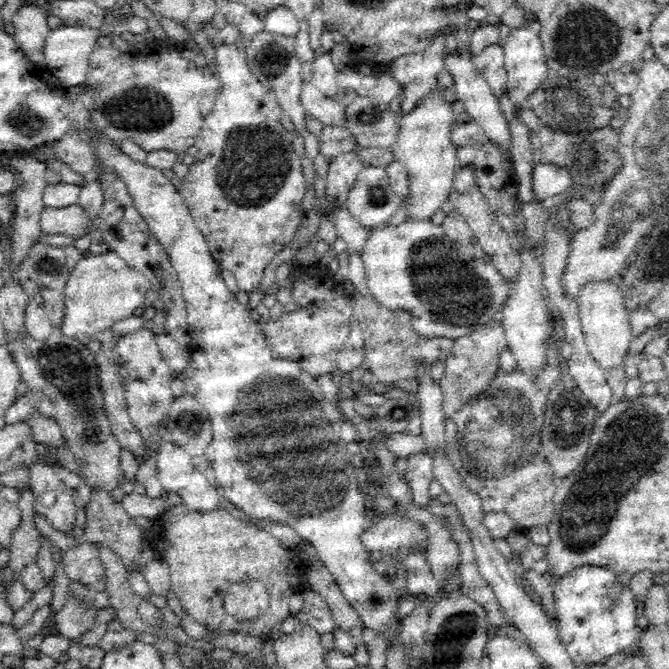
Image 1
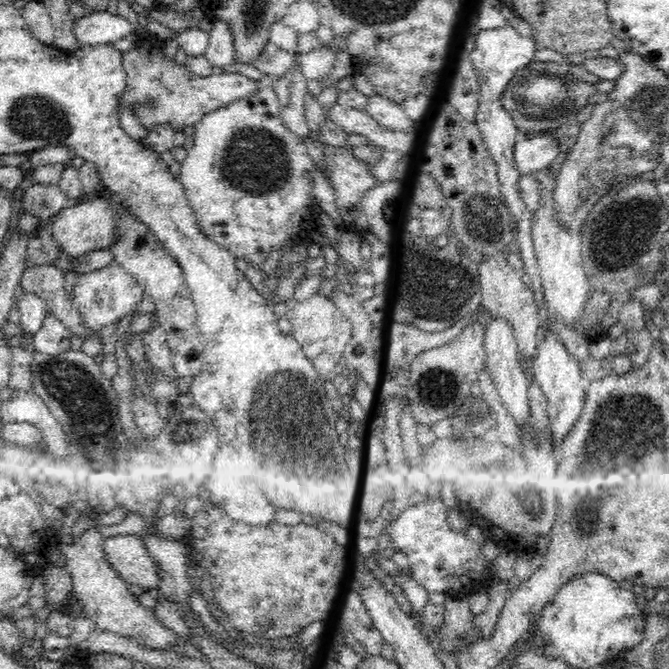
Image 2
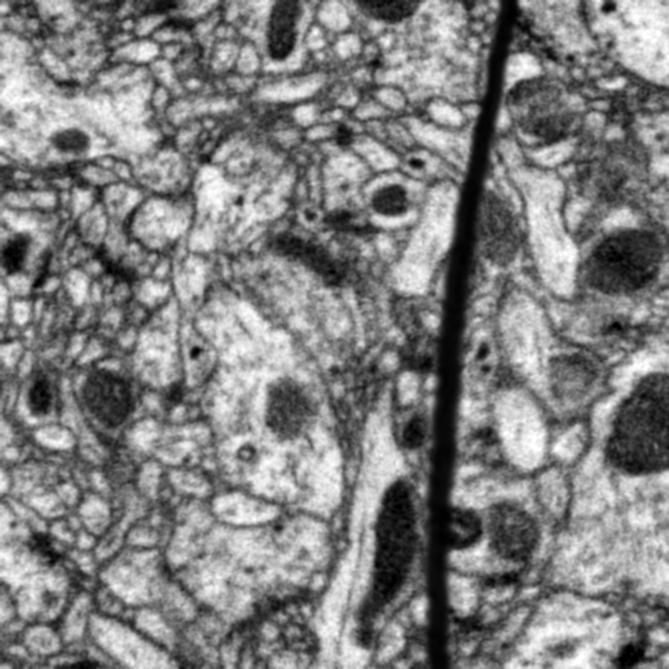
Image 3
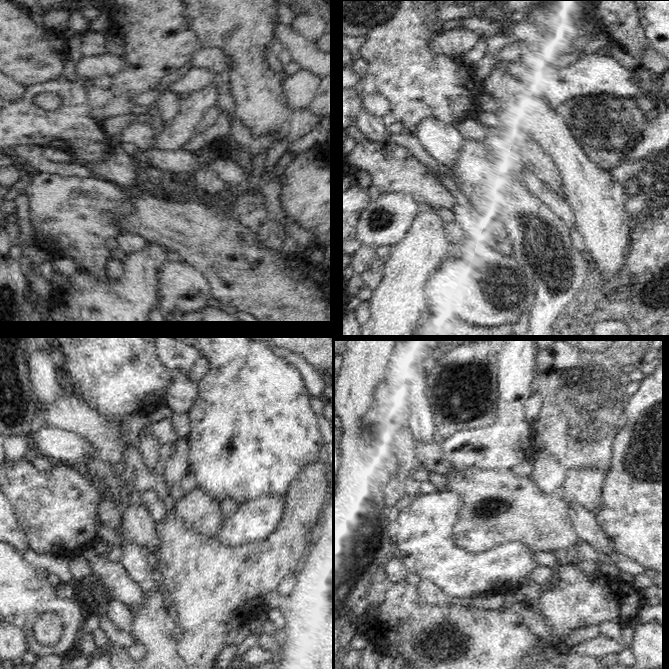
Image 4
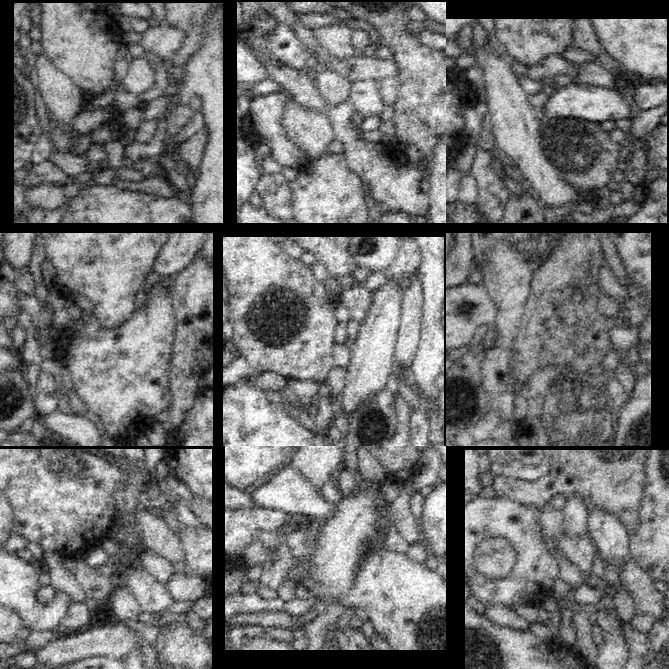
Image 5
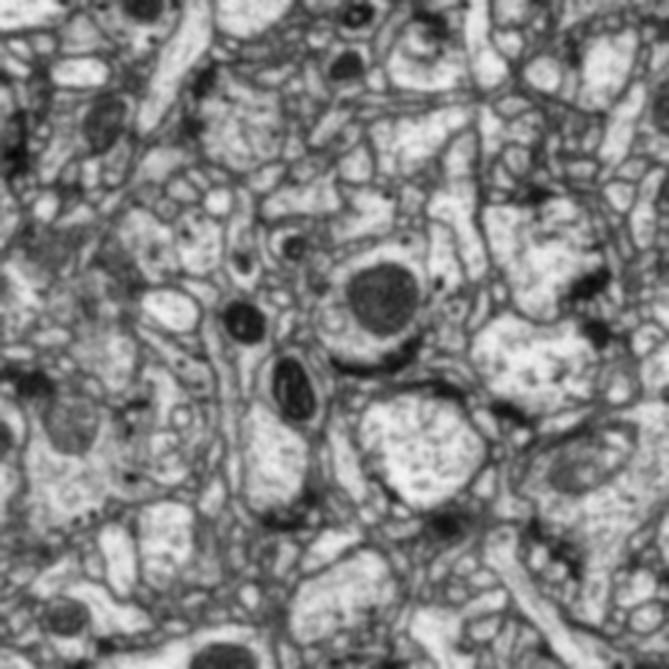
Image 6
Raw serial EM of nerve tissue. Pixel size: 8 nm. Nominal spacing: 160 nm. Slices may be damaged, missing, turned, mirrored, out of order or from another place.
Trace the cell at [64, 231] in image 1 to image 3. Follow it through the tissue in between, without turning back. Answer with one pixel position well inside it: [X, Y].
[157, 223]

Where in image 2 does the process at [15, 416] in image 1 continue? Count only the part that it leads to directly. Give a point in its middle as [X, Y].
[26, 407]

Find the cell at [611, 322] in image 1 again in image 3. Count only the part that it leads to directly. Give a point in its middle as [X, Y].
[553, 251]

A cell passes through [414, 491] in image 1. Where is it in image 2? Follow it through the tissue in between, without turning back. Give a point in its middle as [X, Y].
[395, 449]

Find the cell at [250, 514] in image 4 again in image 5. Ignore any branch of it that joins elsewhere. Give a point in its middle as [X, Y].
[288, 491]

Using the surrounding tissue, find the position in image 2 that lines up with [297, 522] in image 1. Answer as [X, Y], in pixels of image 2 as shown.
[335, 524]

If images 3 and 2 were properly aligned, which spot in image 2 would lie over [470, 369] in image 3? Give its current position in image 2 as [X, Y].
[485, 375]

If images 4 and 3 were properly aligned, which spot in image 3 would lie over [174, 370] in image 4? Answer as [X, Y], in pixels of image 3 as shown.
[199, 372]

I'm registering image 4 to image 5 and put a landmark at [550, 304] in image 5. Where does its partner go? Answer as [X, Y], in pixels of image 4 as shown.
[594, 302]

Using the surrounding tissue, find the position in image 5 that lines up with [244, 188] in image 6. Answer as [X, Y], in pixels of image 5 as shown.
[435, 182]

